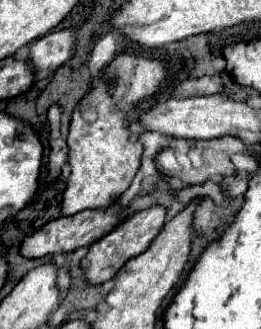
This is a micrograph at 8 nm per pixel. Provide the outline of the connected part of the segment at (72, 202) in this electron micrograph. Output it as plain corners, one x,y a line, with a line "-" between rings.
121,51
97,81
91,83
79,105
73,109
69,125
69,165
71,175
63,191
63,215
75,215
83,209
99,209
113,203
133,181
141,167
143,143
135,141
129,109
141,99
155,95
167,81
169,63
145,57
139,51

